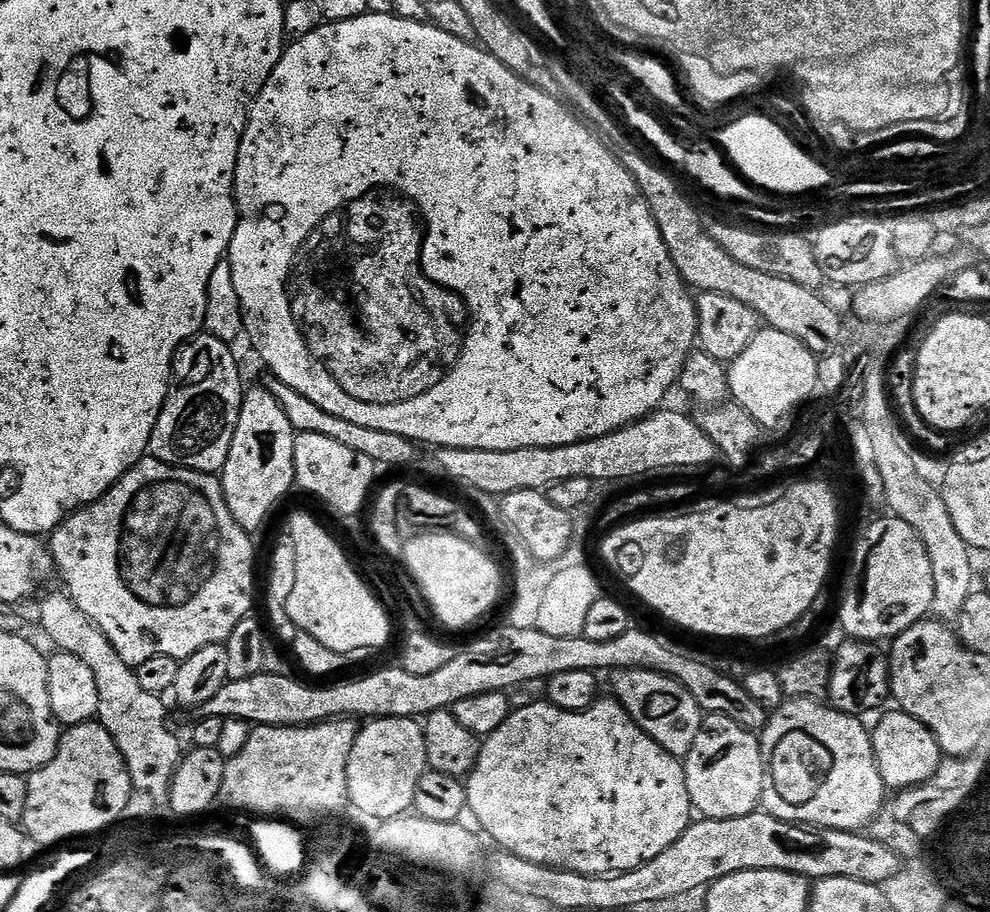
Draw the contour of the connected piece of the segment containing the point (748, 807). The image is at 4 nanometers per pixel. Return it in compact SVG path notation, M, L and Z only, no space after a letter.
M721 716L703 717L698 738L690 746L687 756L683 757L686 774L686 790L690 790L690 802L693 809L705 820L729 820L742 818L757 811L762 804L764 789L764 759L760 742L755 732L747 732L738 722Z

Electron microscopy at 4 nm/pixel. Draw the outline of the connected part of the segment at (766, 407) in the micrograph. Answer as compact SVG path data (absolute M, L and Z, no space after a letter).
M761 327L750 346L727 365L731 399L748 411L750 418L757 420L765 433L787 433L793 427L791 416L818 392L817 361L816 353L798 342L798 338L782 334L782 330Z

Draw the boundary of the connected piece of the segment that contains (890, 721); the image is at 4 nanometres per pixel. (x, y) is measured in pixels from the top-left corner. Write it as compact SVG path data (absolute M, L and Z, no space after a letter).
M899 710L885 711L882 722L871 729L872 749L885 789L901 790L926 783L939 768L942 753L934 734L922 722Z

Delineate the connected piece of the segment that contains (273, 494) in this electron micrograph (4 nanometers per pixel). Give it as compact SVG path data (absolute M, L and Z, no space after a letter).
M249 387L245 391L234 442L230 442L230 454L222 473L226 506L230 514L234 514L234 522L238 522L245 532L256 534L275 510L276 503L294 488L294 442L297 435L296 428L290 426L290 418L286 418L286 410L282 410L278 398L274 398L267 387Z

